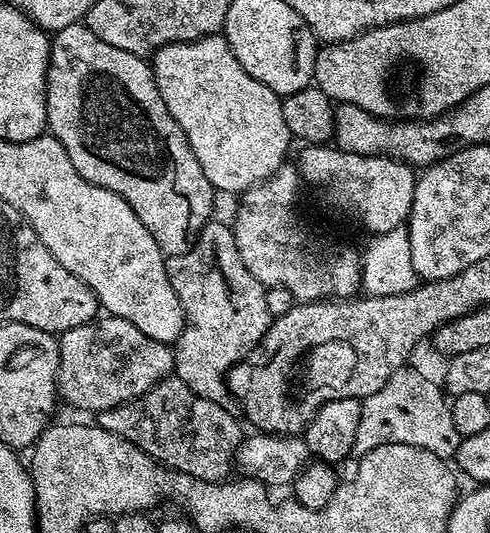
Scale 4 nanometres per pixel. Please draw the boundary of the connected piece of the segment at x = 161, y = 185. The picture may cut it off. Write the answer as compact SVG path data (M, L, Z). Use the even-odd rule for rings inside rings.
M82 22L57 31L50 44L50 67L46 73L46 125L49 133L53 134L56 140L60 140L60 144L64 144L64 152L68 152L68 160L72 160L72 168L76 168L76 172L80 172L84 180L105 190L111 190L113 194L123 198L132 208L132 212L136 212L140 224L144 224L144 228L152 232L152 240L156 240L163 255L183 254L194 247L194 243L198 240L198 233L206 227L207 222L211 221L213 214L210 213L214 210L216 191L208 180L208 176L204 176L204 168L200 168L200 160L196 160L180 124L172 120L160 96L160 88L154 79L151 63L145 57L132 52L124 52L124 48L112 48L112 44L104 44L104 40L100 40L100 36L96 36L96 32L92 32Z

